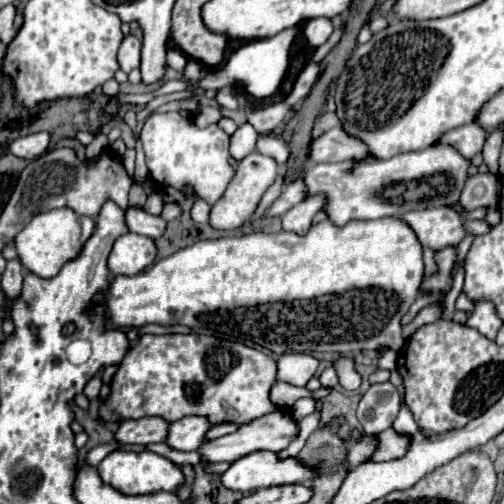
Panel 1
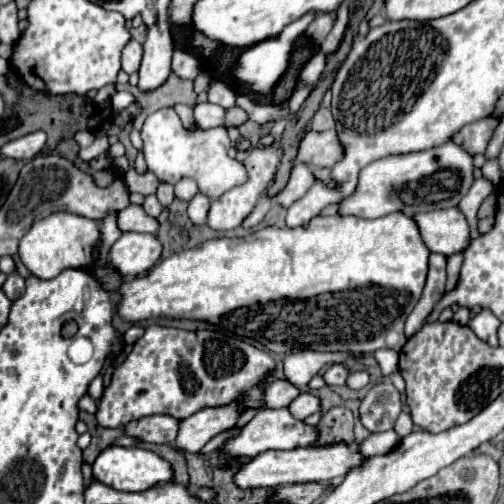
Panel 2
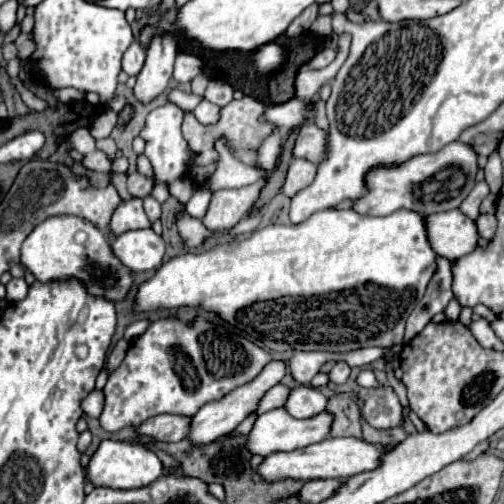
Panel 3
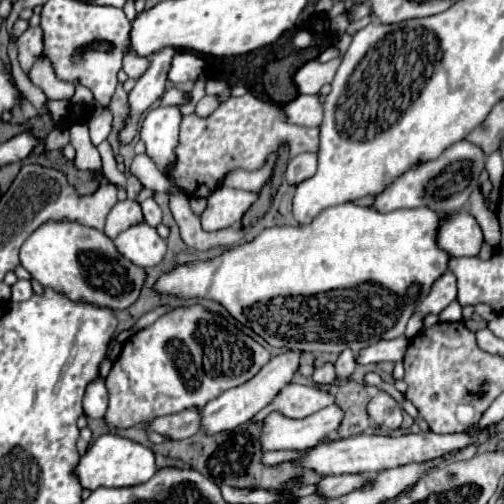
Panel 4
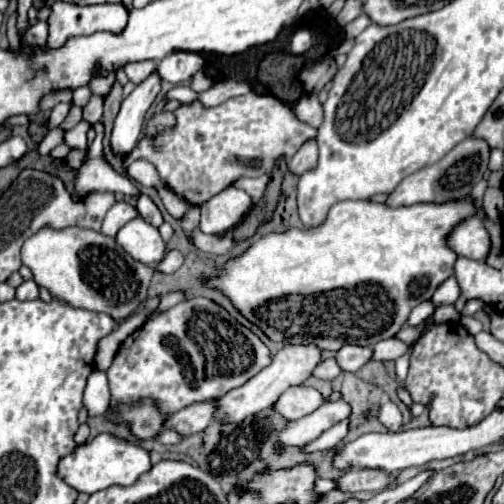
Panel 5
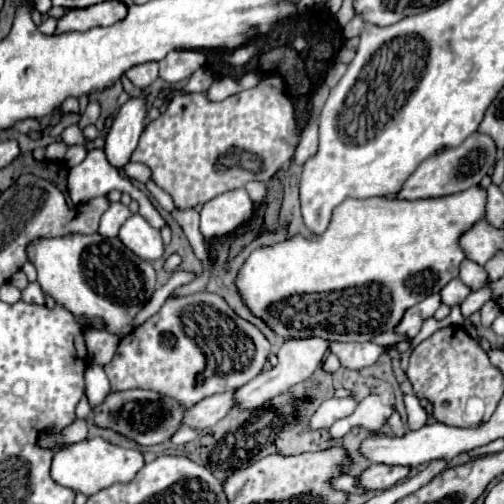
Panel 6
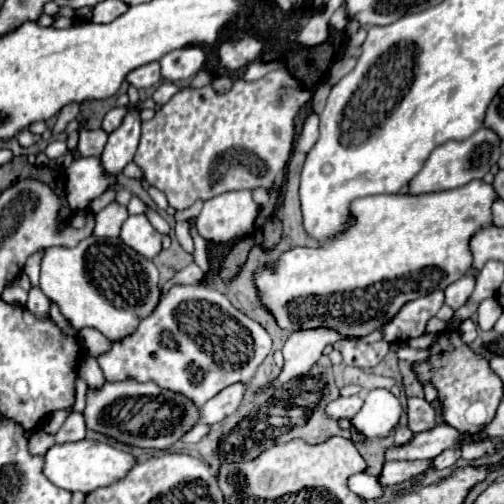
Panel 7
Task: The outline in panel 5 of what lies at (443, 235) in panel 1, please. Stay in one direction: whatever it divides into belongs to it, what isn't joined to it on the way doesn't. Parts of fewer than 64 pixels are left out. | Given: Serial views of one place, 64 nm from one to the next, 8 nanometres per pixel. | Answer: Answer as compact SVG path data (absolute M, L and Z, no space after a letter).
M472 216L460 222L452 230L448 244L458 256L466 256L480 262L484 262L492 250L492 238L486 230L482 216Z

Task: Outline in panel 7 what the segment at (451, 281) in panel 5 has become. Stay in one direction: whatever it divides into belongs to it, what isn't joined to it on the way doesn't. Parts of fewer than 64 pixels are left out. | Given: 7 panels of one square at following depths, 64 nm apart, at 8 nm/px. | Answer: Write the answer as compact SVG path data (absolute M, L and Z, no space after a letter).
M468 272L468 276L452 282L444 294L446 294L446 304L452 308L452 310L458 310L460 306L466 304L466 300L470 298L470 294L474 292L474 272Z

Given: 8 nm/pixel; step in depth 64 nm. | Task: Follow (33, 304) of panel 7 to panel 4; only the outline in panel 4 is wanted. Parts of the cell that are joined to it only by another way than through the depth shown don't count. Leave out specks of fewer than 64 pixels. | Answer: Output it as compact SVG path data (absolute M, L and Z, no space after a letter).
M18 280L18 282L12 286L12 302L30 300L32 296L34 296L34 290L32 290L30 280Z

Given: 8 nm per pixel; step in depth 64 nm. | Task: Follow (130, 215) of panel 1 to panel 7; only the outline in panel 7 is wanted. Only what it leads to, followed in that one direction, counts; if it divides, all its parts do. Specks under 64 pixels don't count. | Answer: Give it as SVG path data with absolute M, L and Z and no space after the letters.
M112 202L104 210L96 212L96 216L94 216L96 224L94 224L92 234L94 236L110 236L110 238L114 236L116 238L116 236L120 236L120 226L122 226L122 222L126 218L128 218L126 208L116 204L116 202Z

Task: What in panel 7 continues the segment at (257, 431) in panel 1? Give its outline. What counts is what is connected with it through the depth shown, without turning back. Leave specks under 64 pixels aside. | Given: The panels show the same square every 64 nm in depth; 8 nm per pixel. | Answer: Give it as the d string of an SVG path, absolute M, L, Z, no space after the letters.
M354 394L354 396L348 396L348 398L338 398L334 400L332 404L326 406L326 412L332 416L332 418L348 418L348 416L354 416L360 412L364 404L364 398L360 394Z

